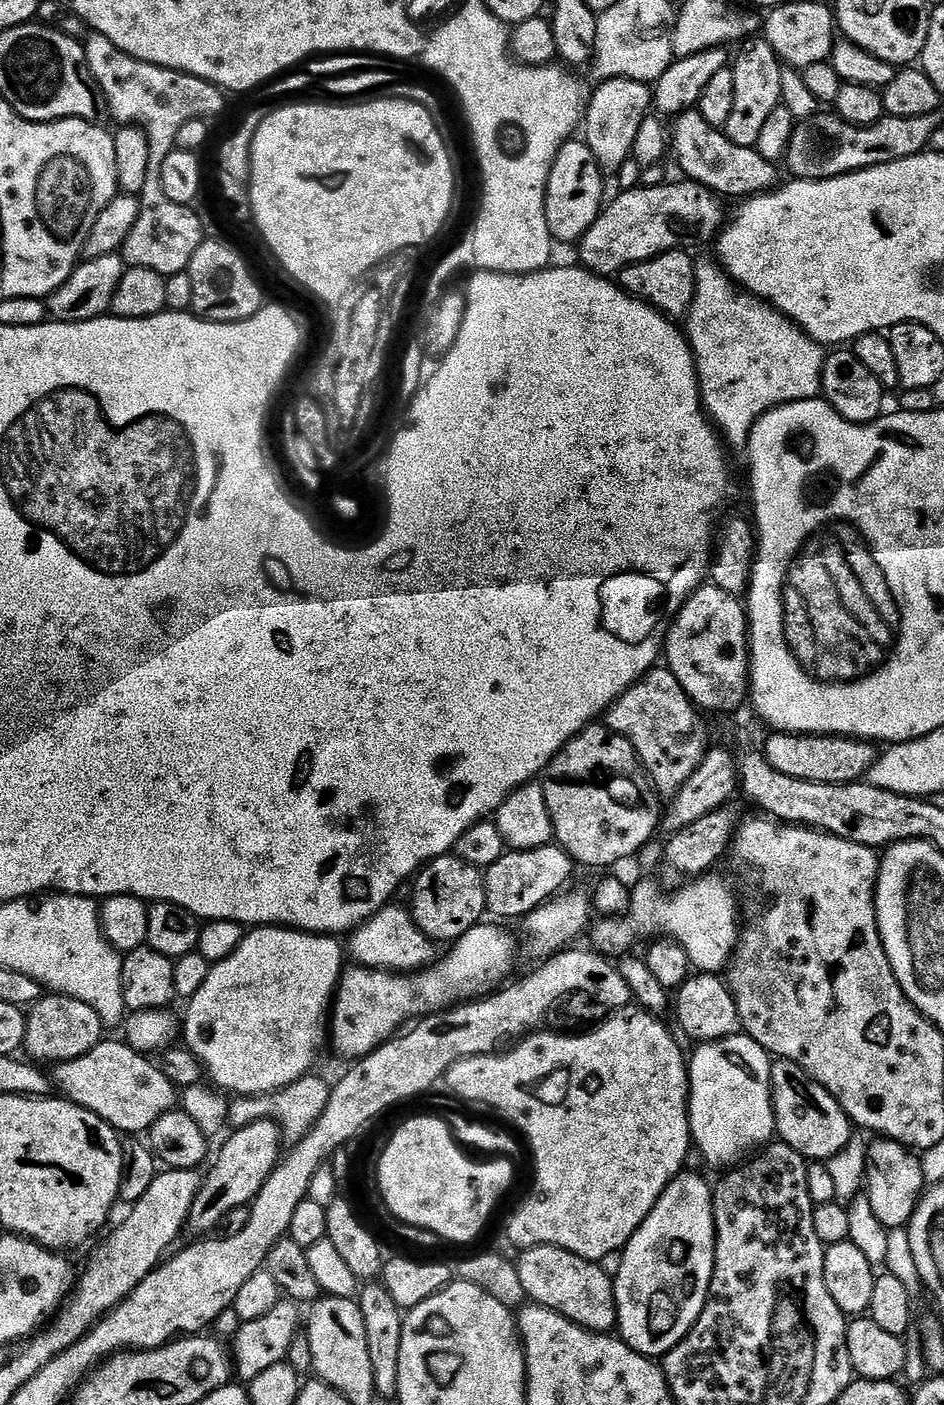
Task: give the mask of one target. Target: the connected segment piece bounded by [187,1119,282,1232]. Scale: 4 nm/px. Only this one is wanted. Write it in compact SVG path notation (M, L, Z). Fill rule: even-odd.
M259 1120L244 1128L235 1129L233 1136L220 1148L220 1153L211 1161L212 1169L203 1177L200 1192L192 1202L188 1215L187 1227L196 1232L208 1232L219 1229L222 1218L230 1214L230 1210L251 1205L252 1201L268 1181L268 1175L276 1169L281 1157L280 1144L282 1137L280 1128L272 1120Z

